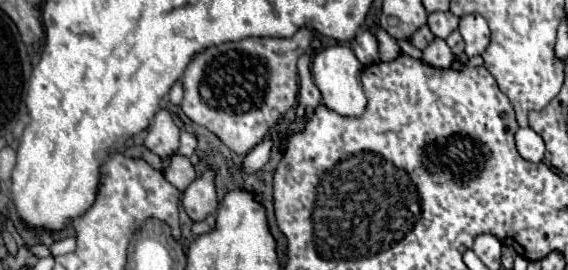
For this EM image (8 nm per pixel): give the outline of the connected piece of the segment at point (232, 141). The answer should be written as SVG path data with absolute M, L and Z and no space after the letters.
M298 29L292 37L246 37L196 53L184 71L182 111L194 123L216 133L234 153L246 155L296 105L296 61L310 47L310 39L308 29Z

